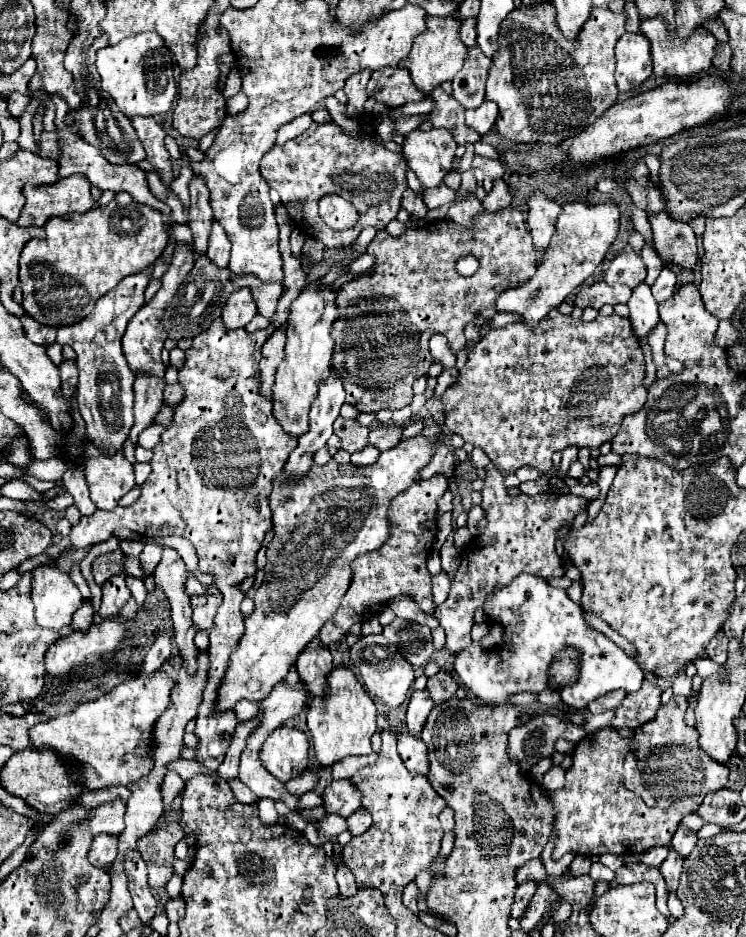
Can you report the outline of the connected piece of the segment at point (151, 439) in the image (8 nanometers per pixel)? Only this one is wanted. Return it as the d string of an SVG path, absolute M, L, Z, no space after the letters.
M151 424L149 428L145 428L141 434L139 434L139 446L143 448L155 448L159 444L159 434L163 432L163 426L161 424Z

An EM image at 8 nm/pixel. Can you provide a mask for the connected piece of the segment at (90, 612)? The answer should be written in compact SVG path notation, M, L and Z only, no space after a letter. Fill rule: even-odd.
M83 600L83 606L73 614L73 622L71 628L77 632L85 632L87 628L91 628L91 624L95 622L95 610L93 610L93 600Z

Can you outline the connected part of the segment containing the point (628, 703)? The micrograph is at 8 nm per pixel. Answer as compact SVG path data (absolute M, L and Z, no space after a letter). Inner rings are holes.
M645 680L637 692L627 694L621 706L615 708L615 718L611 720L611 728L621 728L621 726L639 728L647 724L649 720L655 718L655 712L661 704L659 698L661 698L661 688Z

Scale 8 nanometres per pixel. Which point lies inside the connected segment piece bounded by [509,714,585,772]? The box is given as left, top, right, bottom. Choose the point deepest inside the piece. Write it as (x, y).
(537, 737)

